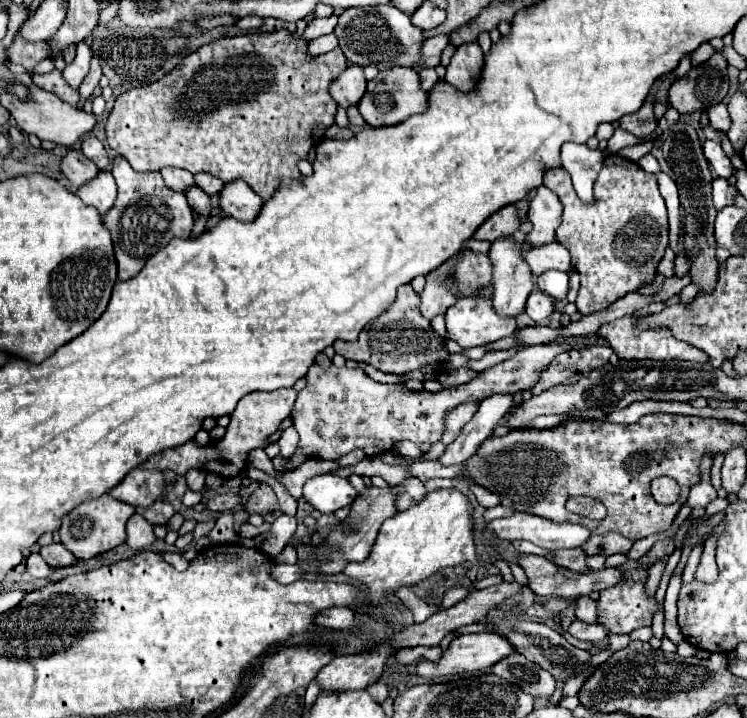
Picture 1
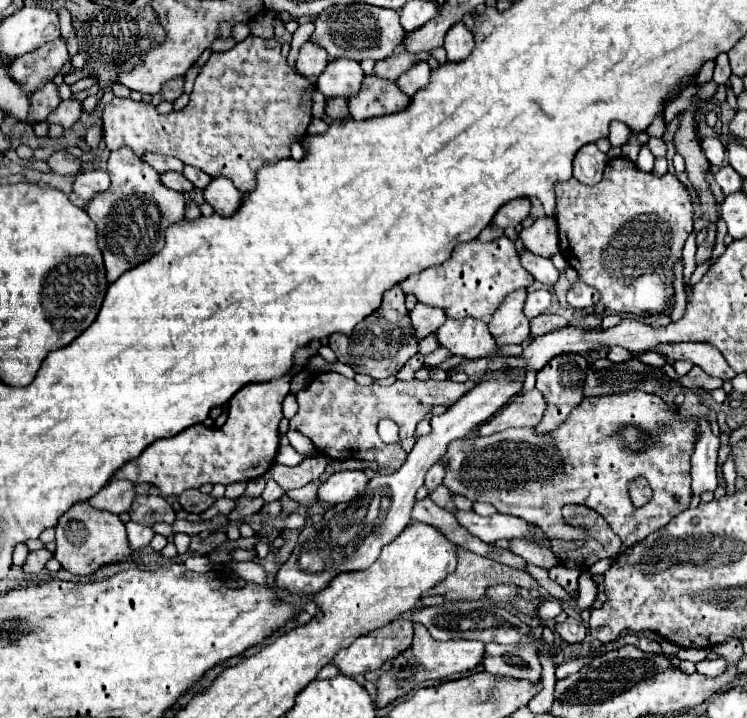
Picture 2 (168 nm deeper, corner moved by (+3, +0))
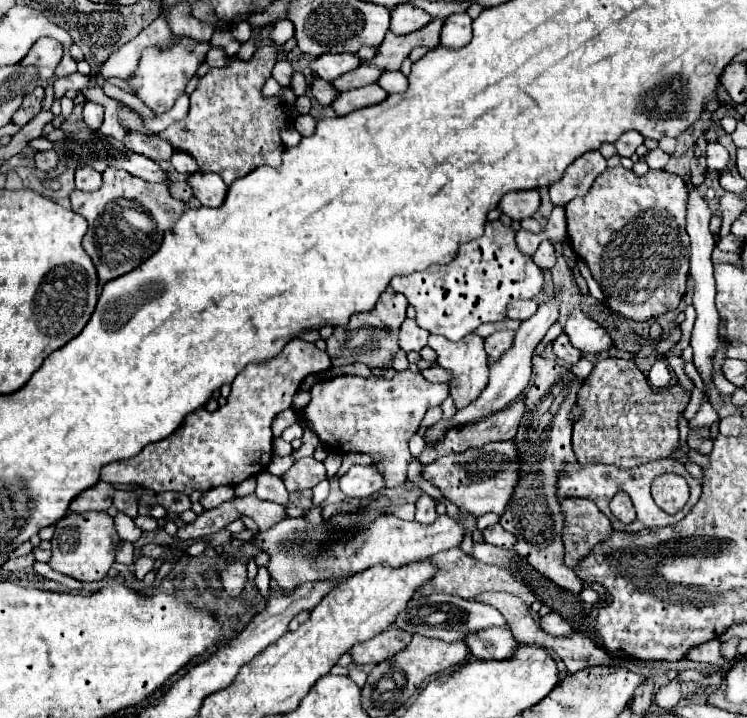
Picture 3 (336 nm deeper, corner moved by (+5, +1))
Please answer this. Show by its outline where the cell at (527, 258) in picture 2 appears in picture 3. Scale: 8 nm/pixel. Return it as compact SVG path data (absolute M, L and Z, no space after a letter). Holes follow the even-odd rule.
M517 231L517 247L519 247L519 251L523 251L523 255L527 255L527 257L533 257L535 255L535 251L537 251L537 247L539 247L539 243L543 241L545 237L543 237L543 233L539 233L539 235L535 235L535 233L529 233L529 231Z

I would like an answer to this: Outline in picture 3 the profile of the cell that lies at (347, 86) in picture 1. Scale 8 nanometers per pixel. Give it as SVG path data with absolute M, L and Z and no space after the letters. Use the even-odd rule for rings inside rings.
M327 53L327 55L317 57L311 63L311 69L317 77L333 83L337 77L353 71L359 65L361 65L361 61L351 53Z

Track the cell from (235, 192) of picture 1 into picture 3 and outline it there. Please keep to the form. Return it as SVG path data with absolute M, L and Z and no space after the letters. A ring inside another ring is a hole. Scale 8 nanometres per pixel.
M195 173L187 183L193 187L195 197L205 207L219 207L227 197L227 185L215 173Z

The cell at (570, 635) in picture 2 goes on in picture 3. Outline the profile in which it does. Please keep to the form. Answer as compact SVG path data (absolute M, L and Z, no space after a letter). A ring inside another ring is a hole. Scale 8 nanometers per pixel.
M549 613L541 617L541 629L555 637L571 637L575 633L573 627L559 613Z

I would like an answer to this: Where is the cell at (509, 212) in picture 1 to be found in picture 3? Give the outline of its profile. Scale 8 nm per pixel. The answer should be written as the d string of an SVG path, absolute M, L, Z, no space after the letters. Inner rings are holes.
M535 189L507 193L501 199L501 203L499 203L497 209L503 215L511 217L511 221L523 221L523 219L531 217L539 209L539 193Z

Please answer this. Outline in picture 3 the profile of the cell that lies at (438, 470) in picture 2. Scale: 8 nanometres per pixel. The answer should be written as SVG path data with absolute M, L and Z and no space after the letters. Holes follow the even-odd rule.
M421 495L419 501L417 501L417 513L415 513L415 519L421 521L421 523L431 523L431 519L437 517L437 511L435 511L435 501L429 497L429 495Z

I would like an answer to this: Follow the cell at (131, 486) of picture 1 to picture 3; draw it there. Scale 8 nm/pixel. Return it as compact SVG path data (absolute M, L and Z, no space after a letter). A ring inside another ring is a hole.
M99 481L95 487L83 491L83 495L77 495L71 501L69 511L73 513L85 513L85 511L107 511L113 505L115 487L111 483Z

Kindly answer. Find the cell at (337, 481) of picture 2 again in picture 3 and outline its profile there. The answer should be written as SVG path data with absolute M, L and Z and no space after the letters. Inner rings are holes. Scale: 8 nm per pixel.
M353 465L345 475L339 477L339 489L347 497L365 499L365 497L377 493L383 487L385 487L385 481L373 465L369 465L369 467Z

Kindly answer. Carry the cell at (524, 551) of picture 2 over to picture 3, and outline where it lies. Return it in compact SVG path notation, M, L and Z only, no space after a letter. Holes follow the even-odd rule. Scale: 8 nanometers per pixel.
M499 523L487 527L487 529L483 531L483 537L485 537L487 543L497 545L497 547L501 547L501 549L513 549L515 543L517 543L517 537L515 537L513 533L509 533L509 531L505 531Z

